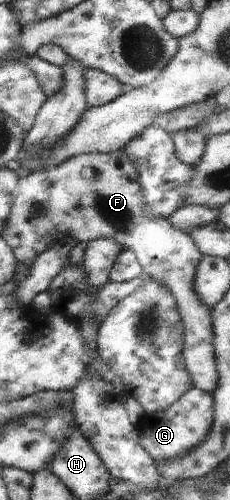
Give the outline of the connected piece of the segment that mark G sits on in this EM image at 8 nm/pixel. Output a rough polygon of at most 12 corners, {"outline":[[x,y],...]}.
{"outline":[[193,387],[136,428],[155,462],[194,449],[213,421],[212,394]]}

